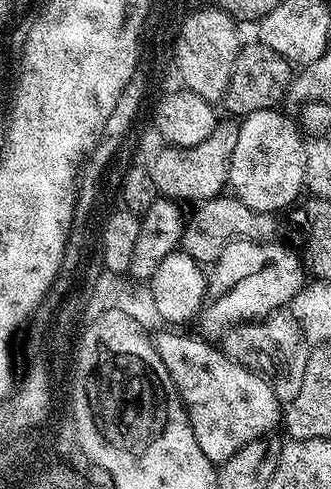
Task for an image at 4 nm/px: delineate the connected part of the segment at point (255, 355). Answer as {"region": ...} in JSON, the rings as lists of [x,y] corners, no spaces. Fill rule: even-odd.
{"region":[[[279,311],[257,321],[241,321],[238,325],[229,326],[220,338],[220,348],[228,359],[260,374],[272,387],[278,402],[289,403],[296,399],[304,383],[304,367],[308,363],[310,349],[290,311]]]}

